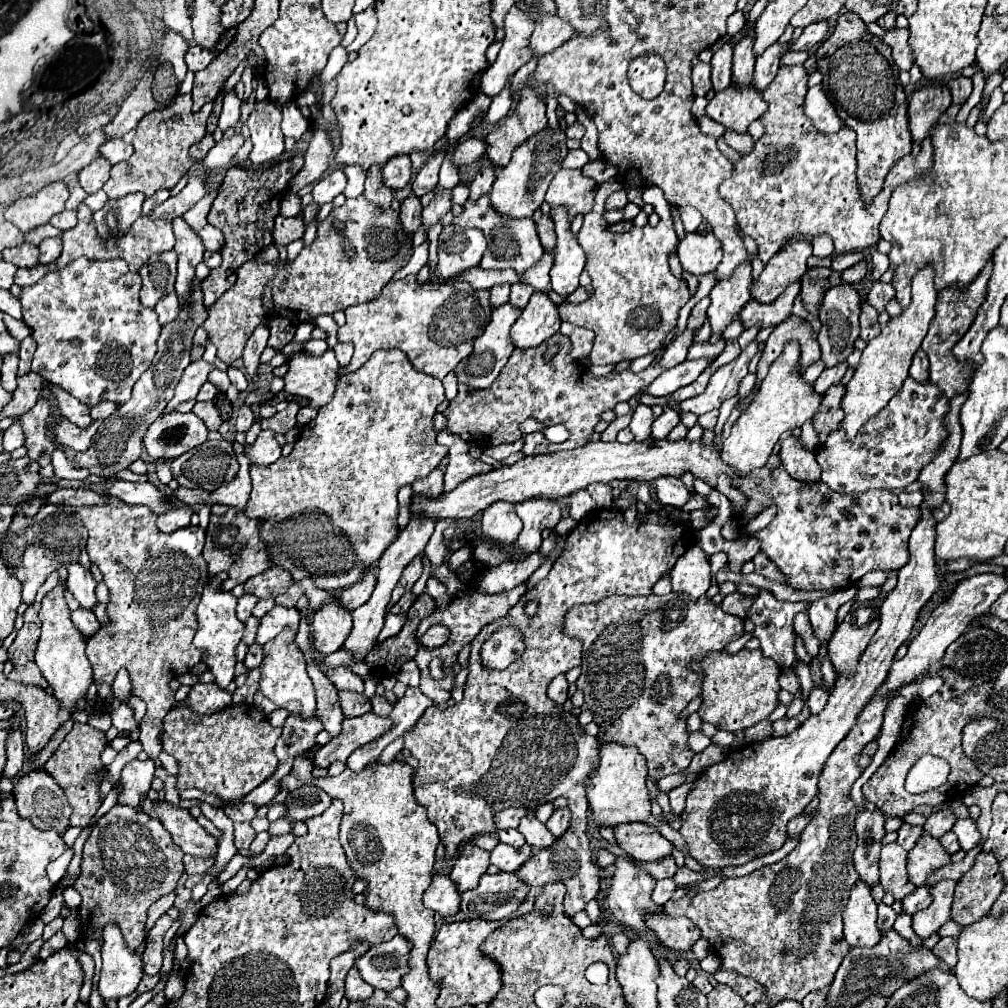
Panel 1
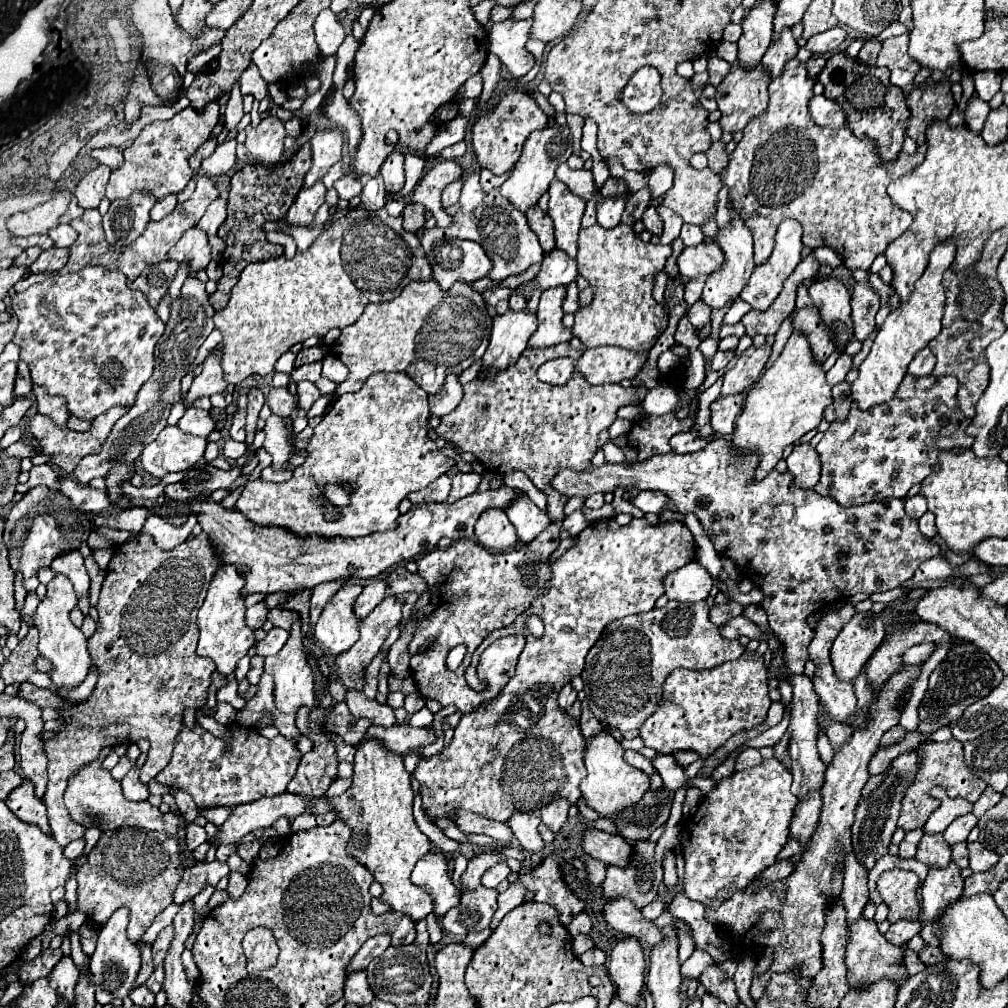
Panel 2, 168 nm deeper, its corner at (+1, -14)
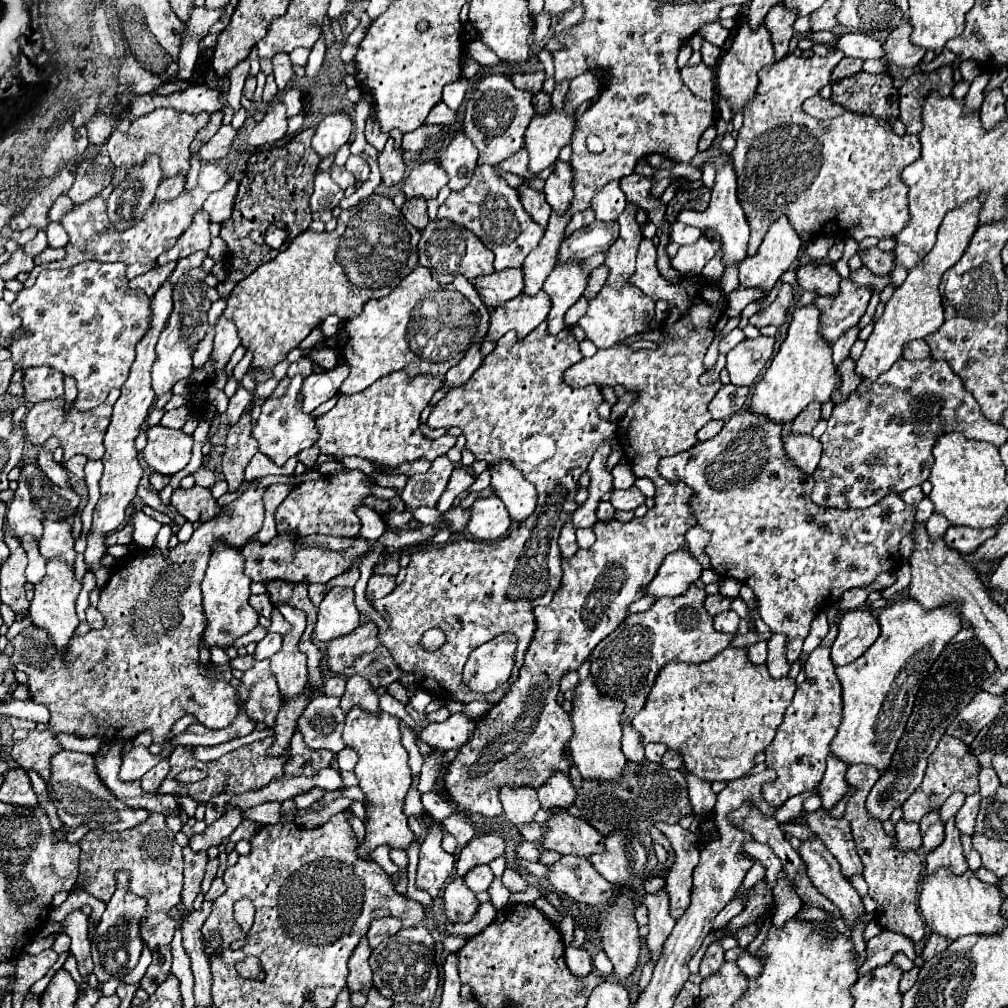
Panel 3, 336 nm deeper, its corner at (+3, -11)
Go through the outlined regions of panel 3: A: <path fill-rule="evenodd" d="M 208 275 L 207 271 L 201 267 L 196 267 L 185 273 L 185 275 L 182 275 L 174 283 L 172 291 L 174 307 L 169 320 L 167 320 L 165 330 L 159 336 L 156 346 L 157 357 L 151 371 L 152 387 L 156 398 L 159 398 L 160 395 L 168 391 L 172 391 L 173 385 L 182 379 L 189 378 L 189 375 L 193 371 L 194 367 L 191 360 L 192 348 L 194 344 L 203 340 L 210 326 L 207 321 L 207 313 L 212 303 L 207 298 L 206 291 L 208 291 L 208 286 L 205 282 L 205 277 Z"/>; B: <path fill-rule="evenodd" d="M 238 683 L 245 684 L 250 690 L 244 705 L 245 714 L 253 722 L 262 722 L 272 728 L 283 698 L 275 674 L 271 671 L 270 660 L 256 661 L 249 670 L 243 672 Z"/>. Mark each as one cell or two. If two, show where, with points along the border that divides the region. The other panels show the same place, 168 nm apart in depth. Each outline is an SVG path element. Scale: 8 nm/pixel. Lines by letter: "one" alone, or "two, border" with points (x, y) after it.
A: one
B: one

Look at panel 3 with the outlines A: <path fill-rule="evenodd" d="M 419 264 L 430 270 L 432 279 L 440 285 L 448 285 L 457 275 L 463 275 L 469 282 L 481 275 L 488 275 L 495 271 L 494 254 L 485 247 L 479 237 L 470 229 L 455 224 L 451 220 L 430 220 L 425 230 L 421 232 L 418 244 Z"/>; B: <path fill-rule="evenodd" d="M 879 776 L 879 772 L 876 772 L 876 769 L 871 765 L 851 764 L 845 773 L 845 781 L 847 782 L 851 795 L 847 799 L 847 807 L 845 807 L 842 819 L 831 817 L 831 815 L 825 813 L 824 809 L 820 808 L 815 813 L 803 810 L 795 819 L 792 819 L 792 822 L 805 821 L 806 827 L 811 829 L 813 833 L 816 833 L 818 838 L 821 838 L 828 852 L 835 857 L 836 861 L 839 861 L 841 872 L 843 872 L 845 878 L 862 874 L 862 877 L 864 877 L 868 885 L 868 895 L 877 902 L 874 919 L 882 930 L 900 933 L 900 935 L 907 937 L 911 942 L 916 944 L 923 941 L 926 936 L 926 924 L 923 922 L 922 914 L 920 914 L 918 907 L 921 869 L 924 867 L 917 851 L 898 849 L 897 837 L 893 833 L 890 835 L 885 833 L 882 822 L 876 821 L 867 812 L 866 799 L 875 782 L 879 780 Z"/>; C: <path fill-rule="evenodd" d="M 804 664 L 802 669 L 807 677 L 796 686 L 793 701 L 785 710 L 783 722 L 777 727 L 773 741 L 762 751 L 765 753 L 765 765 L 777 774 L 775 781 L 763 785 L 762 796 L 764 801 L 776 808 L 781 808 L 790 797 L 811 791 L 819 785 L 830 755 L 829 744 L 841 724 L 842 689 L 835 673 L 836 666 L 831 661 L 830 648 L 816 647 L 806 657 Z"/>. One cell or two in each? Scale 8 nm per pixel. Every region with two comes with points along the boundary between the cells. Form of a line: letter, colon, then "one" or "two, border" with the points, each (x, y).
A: one
B: two, border (843, 818), (849, 824), (850, 835), (856, 854), (862, 863), (862, 873)
C: one

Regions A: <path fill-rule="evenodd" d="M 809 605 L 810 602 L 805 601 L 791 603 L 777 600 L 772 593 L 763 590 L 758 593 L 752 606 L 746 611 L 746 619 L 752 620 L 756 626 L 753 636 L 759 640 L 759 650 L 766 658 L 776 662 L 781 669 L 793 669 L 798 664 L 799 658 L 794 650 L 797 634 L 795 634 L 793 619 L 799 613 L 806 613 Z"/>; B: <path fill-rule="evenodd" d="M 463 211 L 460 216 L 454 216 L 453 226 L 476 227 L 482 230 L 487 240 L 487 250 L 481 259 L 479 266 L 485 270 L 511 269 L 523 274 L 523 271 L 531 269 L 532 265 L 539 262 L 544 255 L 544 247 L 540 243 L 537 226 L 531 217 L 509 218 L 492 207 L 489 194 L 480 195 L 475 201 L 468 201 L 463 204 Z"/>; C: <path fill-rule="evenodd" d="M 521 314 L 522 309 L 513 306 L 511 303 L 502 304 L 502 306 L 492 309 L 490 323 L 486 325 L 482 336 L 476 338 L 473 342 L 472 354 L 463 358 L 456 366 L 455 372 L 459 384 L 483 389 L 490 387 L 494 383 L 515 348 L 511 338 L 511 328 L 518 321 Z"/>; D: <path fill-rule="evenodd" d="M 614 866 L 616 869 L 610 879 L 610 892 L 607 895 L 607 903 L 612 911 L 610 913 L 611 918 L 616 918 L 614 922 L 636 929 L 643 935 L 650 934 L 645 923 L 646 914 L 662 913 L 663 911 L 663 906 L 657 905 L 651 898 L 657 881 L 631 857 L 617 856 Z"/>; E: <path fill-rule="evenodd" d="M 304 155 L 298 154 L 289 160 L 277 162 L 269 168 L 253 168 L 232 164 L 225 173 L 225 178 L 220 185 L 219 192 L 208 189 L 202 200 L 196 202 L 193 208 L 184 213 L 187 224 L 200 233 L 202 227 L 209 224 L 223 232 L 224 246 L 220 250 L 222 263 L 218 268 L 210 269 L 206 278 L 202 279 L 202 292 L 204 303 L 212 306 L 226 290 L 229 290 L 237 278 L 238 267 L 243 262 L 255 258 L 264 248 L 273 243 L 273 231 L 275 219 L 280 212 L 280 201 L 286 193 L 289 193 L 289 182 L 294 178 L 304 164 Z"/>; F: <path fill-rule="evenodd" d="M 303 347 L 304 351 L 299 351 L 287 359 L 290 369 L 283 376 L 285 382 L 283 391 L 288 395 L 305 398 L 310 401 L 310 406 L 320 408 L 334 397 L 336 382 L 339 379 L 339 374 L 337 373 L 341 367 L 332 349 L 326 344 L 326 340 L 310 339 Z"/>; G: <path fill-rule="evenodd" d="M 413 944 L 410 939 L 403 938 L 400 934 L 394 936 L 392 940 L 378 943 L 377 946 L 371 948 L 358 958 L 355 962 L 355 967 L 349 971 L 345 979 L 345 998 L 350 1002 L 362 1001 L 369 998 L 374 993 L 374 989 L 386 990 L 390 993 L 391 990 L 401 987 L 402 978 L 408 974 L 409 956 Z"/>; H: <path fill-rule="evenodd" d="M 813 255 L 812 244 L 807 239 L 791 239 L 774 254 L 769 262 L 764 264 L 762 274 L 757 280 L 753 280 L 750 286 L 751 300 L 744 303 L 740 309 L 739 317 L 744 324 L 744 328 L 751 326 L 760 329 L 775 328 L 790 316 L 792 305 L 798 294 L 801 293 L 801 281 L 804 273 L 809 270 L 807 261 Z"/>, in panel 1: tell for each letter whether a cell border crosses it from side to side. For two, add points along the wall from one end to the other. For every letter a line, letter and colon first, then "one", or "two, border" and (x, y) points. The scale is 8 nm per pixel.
A: one
B: one
C: one
D: one
E: two, border (218, 192), (206, 217), (208, 223)
F: two, border (329, 348), (318, 356), (304, 352)
G: two, border (354, 967), (359, 971), (361, 977), (374, 988)
H: two, border (800, 281), (792, 281), (769, 303), (761, 303), (751, 299)

